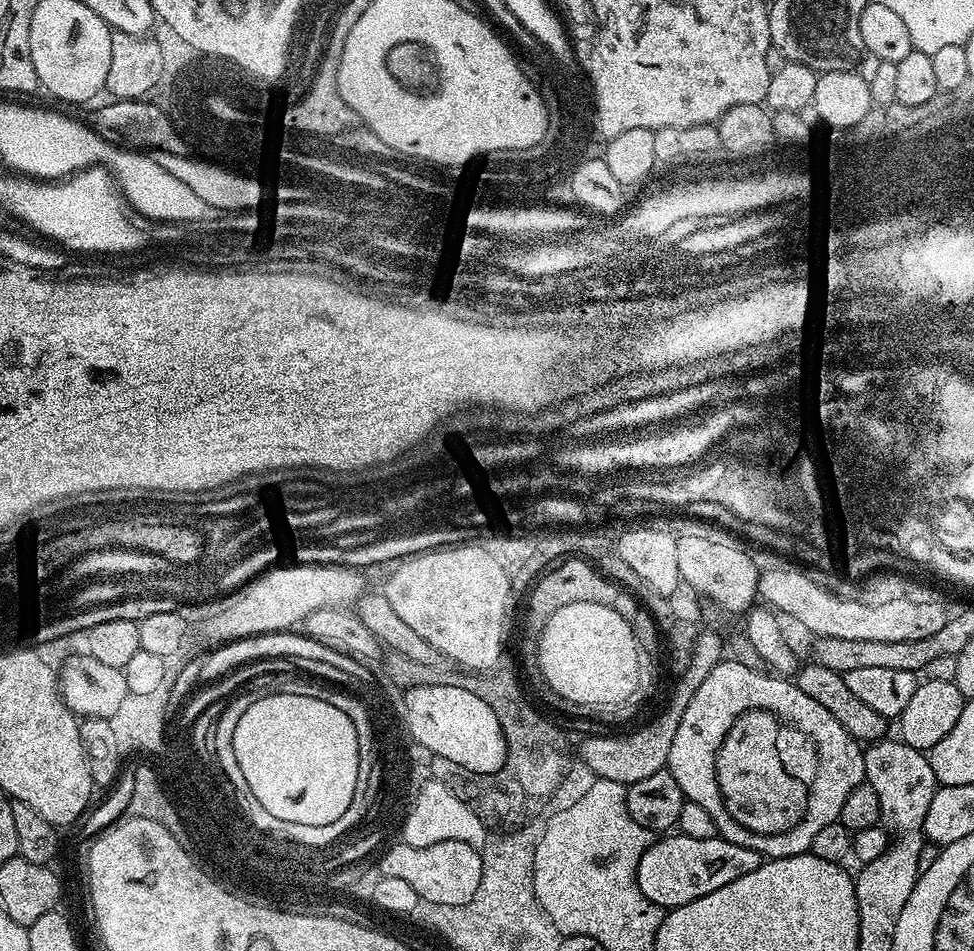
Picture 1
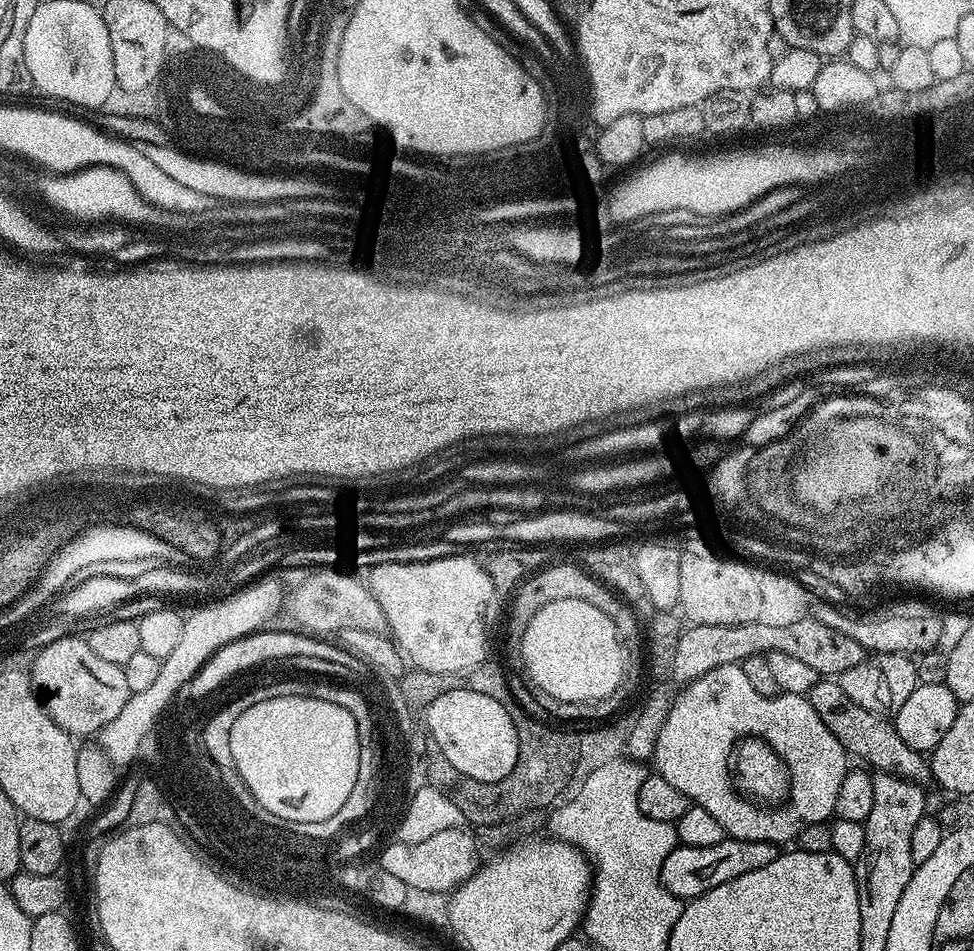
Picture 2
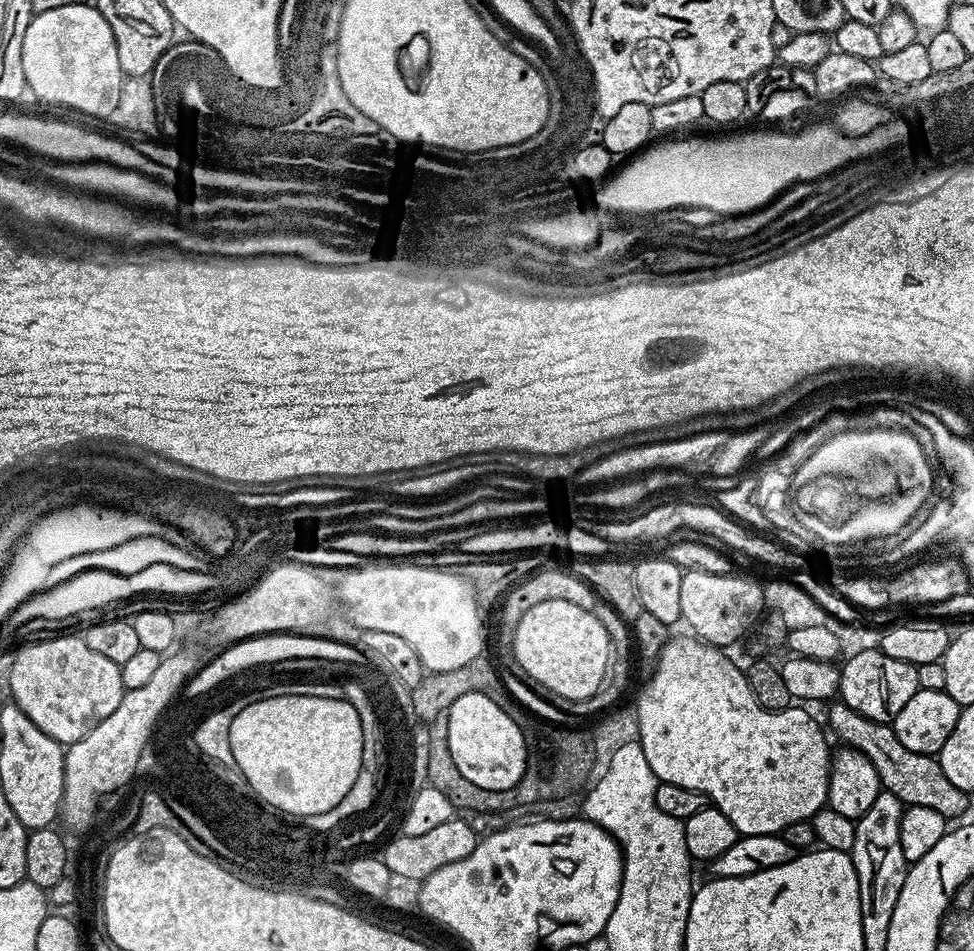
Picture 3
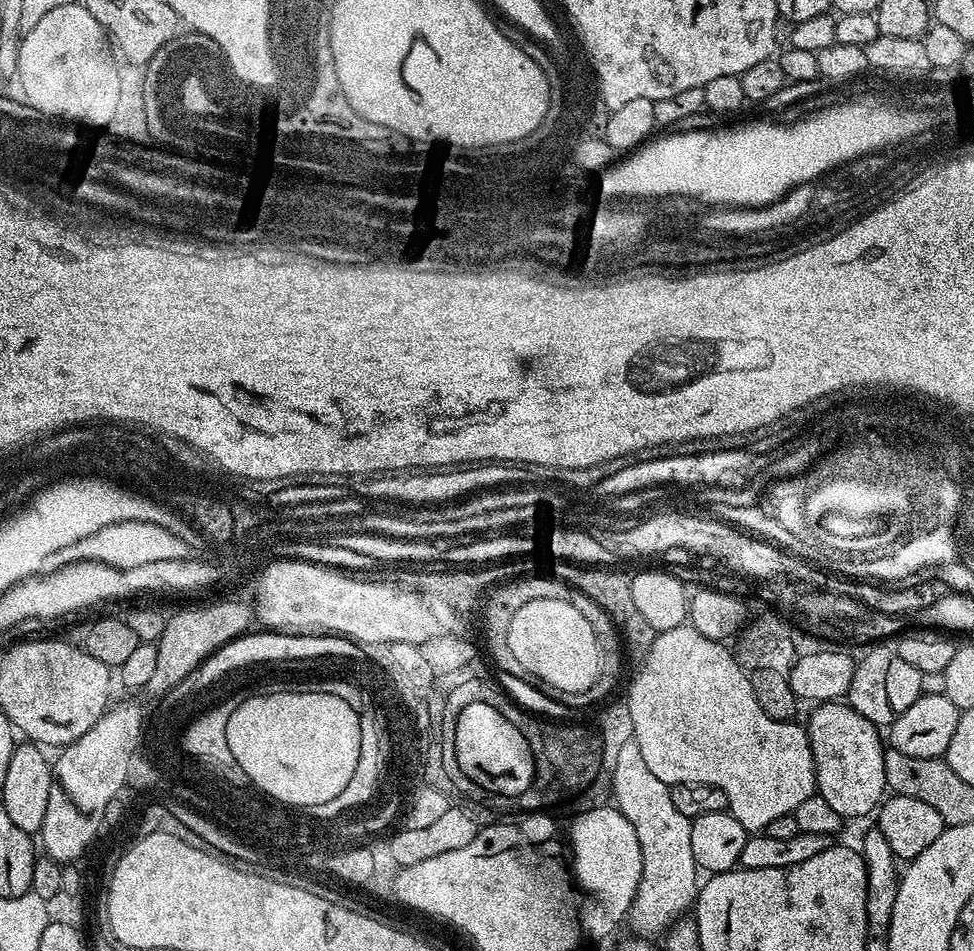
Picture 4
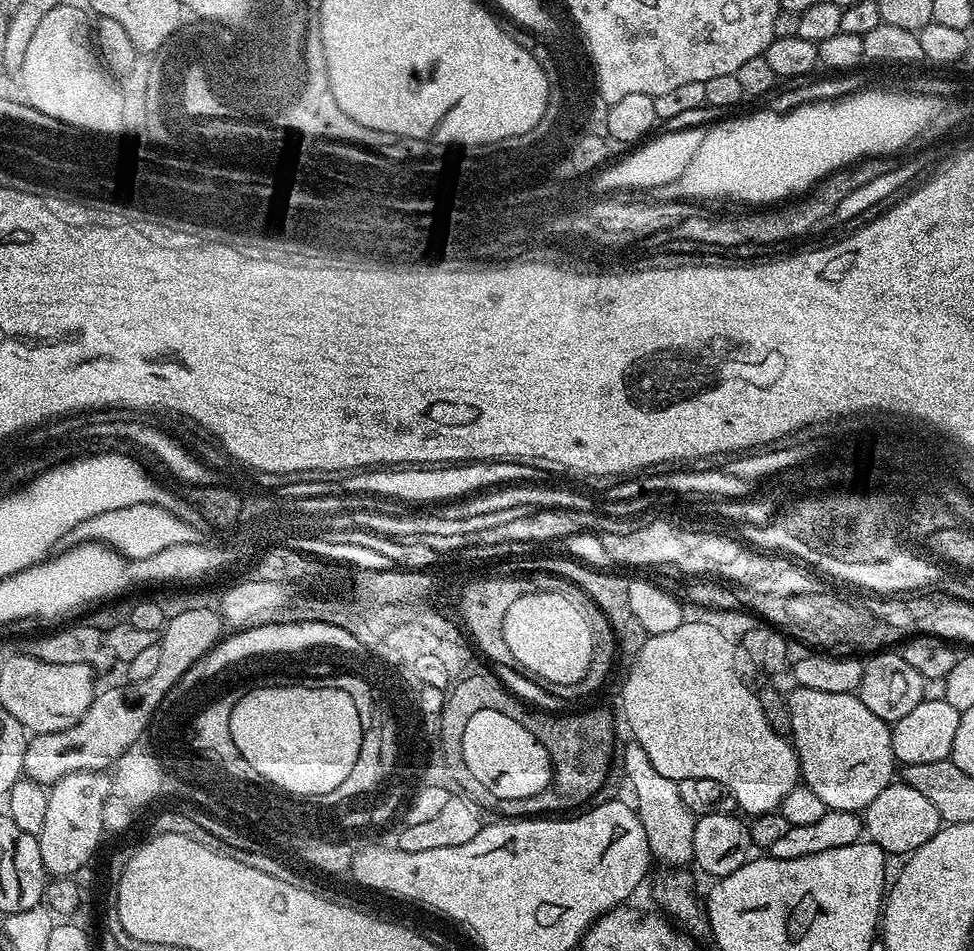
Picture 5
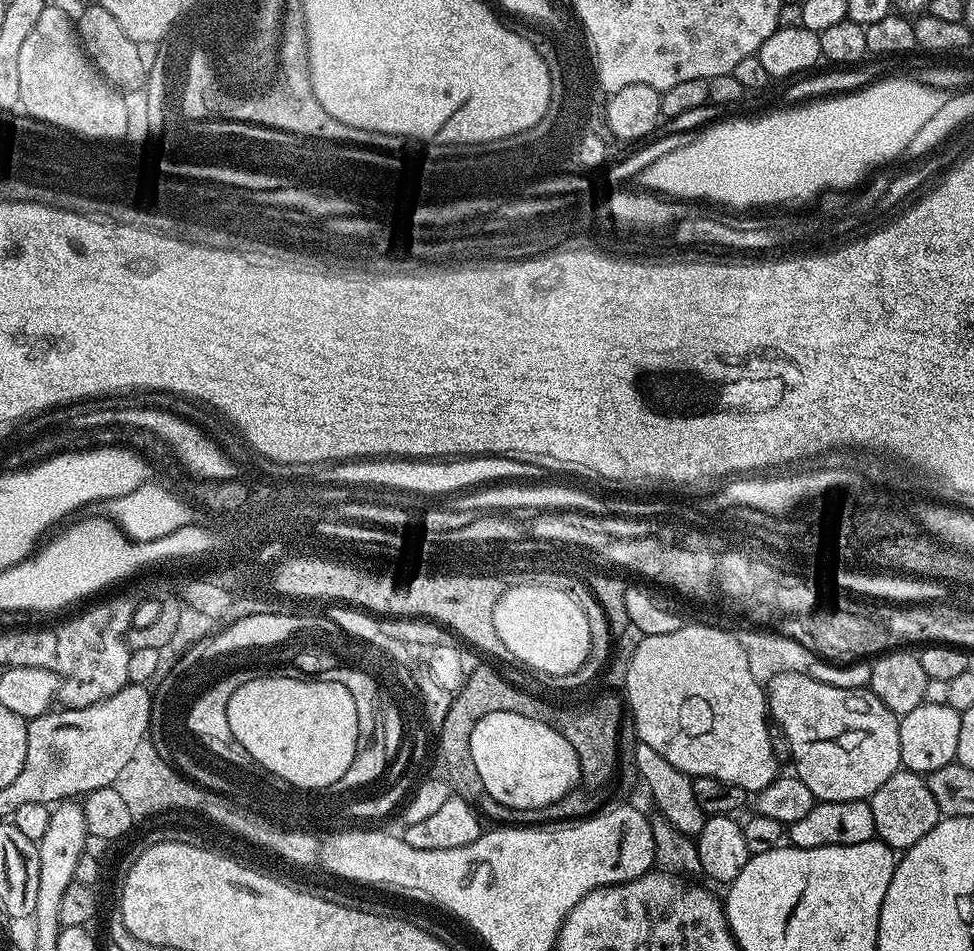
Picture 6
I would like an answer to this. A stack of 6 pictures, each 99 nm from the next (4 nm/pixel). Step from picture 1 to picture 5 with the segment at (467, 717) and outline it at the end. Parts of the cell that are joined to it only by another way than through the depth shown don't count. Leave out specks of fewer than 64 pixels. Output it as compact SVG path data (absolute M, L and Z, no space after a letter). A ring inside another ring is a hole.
M482 714L476 716L473 724L468 724L468 737L466 737L466 750L468 752L468 765L470 774L474 774L477 785L484 788L492 796L497 796L500 802L512 799L530 798L540 791L545 791L552 783L553 766L548 752L538 742L538 738L531 736L529 730L520 728L518 722L504 719L504 716Z

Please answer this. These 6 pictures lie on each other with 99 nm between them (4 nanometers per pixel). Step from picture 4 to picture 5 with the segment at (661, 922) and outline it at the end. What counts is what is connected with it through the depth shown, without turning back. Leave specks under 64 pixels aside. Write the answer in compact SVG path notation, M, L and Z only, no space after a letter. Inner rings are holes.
M628 742L624 748L624 772L628 775L628 784L636 795L634 807L640 816L642 826L646 830L648 850L656 856L664 866L684 866L692 860L694 846L694 826L697 817L690 810L686 810L686 802L678 794L678 783L670 778L662 778L658 770L654 770L654 762L642 750L642 746L635 742Z

